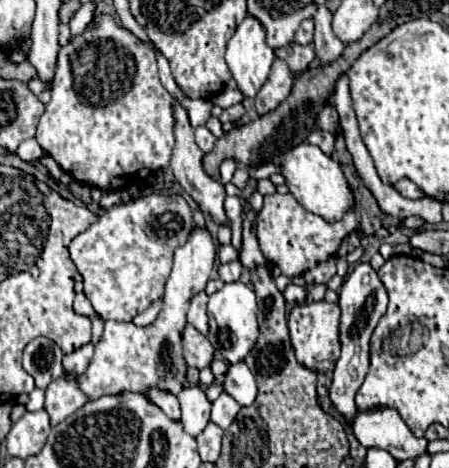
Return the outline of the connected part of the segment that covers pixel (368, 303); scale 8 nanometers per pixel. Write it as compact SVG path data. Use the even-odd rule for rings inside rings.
M359 262L355 270L345 278L341 290L339 290L339 306L341 306L341 322L339 322L339 344L341 344L341 356L333 370L333 382L329 388L329 396L333 406L347 418L351 424L351 418L357 412L355 406L355 394L369 370L369 338L379 322L379 318L387 312L389 296L379 280L377 272L367 262Z

